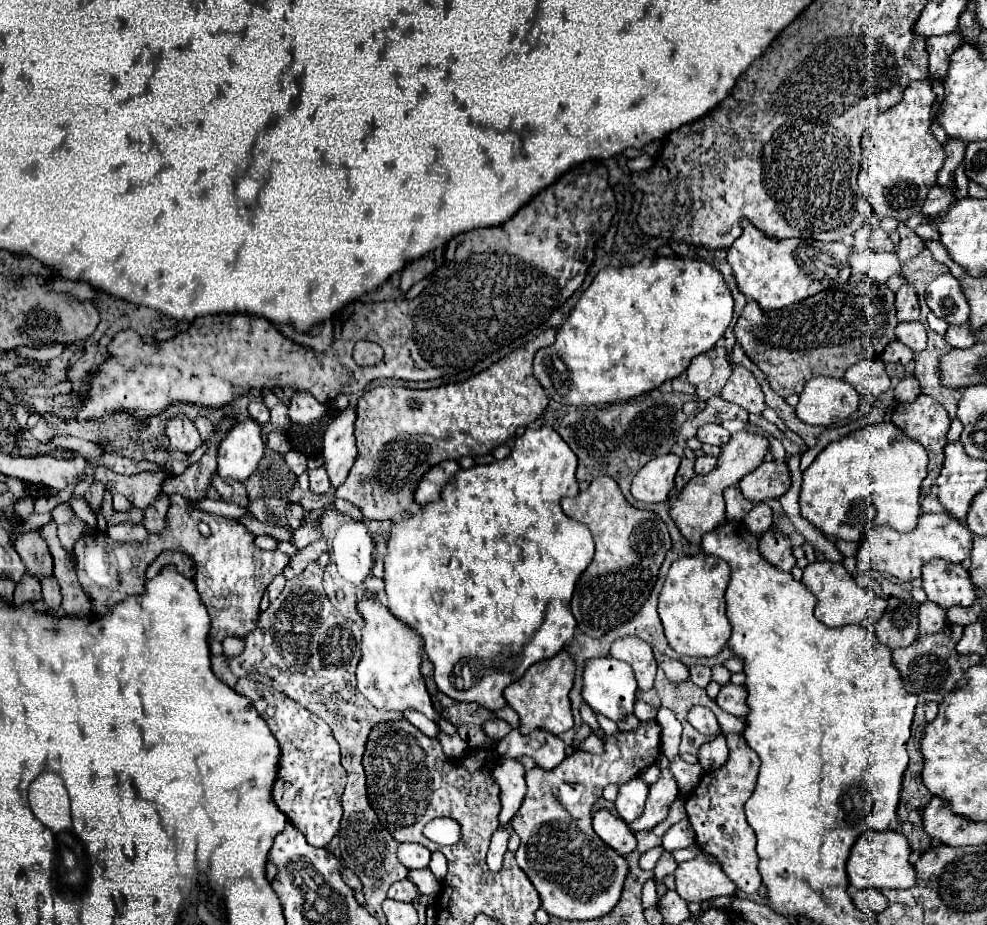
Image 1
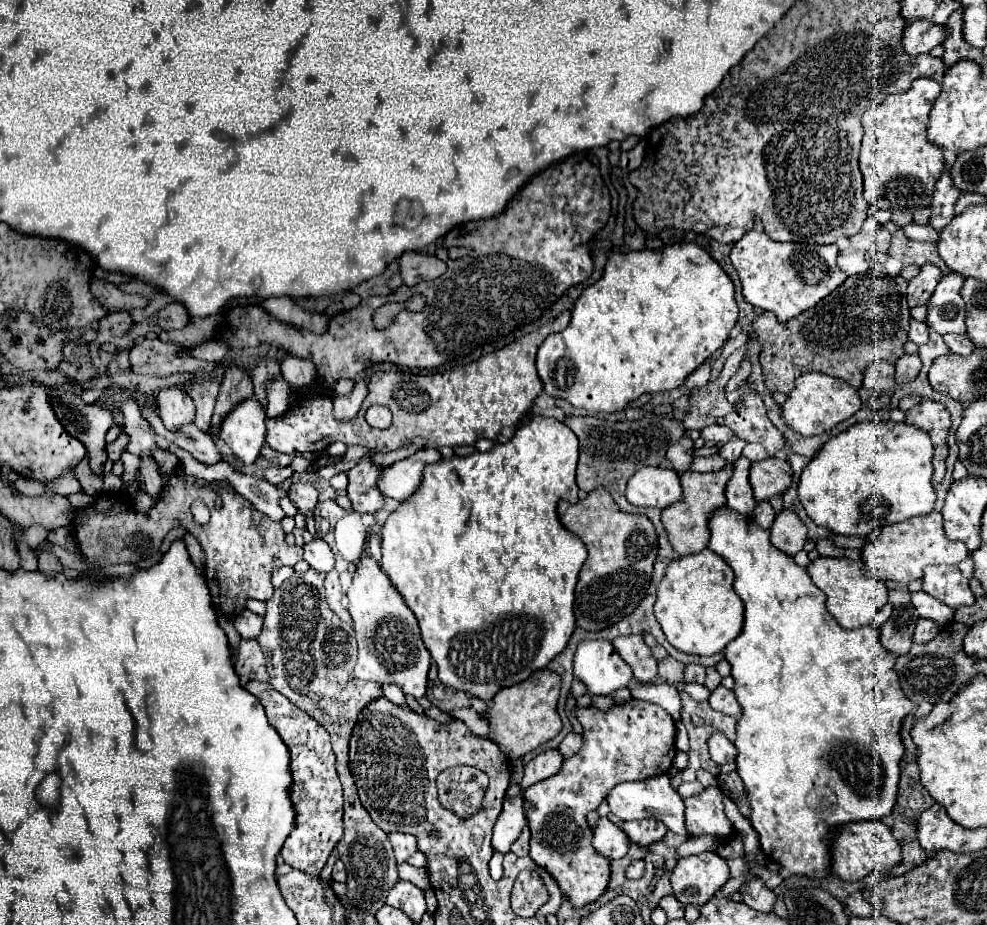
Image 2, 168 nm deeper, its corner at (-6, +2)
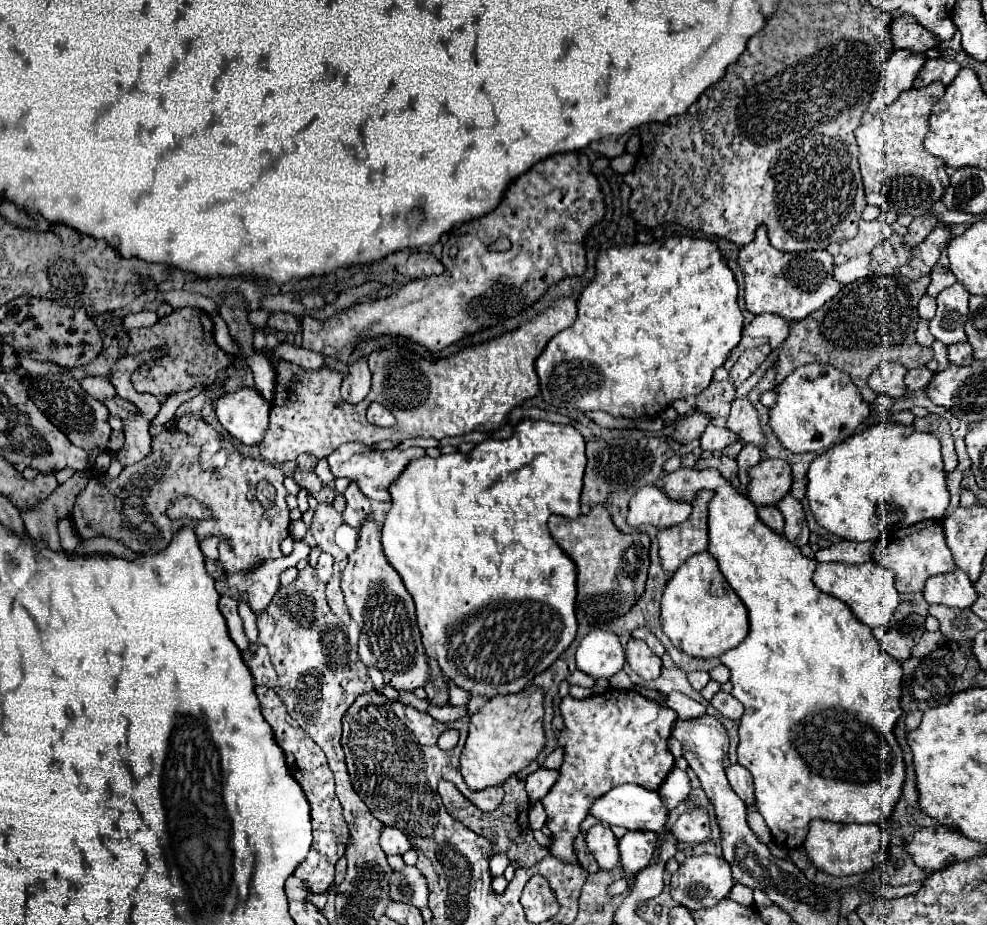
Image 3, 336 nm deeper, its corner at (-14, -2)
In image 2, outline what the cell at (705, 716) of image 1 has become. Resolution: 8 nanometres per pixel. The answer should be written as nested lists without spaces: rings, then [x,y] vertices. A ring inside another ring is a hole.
[[[713,731],[711,737],[709,737],[709,741],[707,741],[707,745],[709,745],[709,755],[711,755],[711,759],[717,765],[727,763],[727,761],[731,761],[731,759],[737,757],[735,745],[721,731]]]

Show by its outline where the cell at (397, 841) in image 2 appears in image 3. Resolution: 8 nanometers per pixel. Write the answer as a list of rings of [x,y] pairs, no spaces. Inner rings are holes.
[[[383,827],[381,835],[379,835],[379,845],[387,855],[393,855],[393,853],[395,855],[403,855],[405,851],[411,849],[409,839],[397,827]]]

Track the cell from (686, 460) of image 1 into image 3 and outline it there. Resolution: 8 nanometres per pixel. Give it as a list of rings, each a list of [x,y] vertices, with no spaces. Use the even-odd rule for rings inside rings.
[[[693,411],[693,415],[687,415],[687,417],[679,419],[677,429],[675,429],[675,441],[689,443],[689,441],[701,437],[701,433],[705,431],[705,427],[709,423],[711,423],[711,417],[707,417],[705,413]]]

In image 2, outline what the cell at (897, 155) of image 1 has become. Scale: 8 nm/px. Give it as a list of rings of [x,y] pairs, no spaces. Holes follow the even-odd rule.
[[[917,79],[909,91],[899,95],[889,95],[881,103],[873,103],[863,113],[863,141],[861,141],[861,155],[859,165],[861,173],[865,177],[865,199],[875,209],[907,209],[907,207],[925,207],[931,205],[933,187],[943,171],[943,149],[937,145],[931,145],[925,137],[925,123],[929,117],[929,111],[933,109],[937,97],[941,93],[941,85],[933,79]]]

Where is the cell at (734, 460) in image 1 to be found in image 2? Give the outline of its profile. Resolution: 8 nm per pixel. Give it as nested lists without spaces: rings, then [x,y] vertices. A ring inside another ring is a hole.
[[[727,463],[721,471],[713,471],[713,473],[689,471],[689,473],[681,475],[683,497],[675,505],[669,505],[667,509],[663,509],[663,515],[661,515],[665,529],[669,533],[669,541],[679,555],[699,553],[701,549],[707,547],[707,543],[709,543],[709,519],[717,509],[725,507],[725,503],[727,503],[725,485],[731,479],[731,473],[733,473],[733,463]]]

